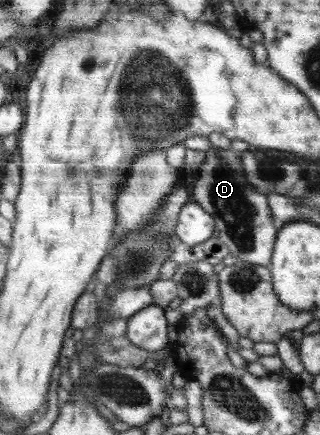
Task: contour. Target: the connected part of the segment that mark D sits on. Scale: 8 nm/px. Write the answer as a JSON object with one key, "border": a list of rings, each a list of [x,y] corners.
{"border":[[[231,148],[209,149],[205,161],[191,176],[191,195],[193,202],[213,216],[215,236],[227,245],[231,255],[238,261],[269,267],[278,231],[269,211],[267,196],[255,191],[245,179],[241,152]]]}

